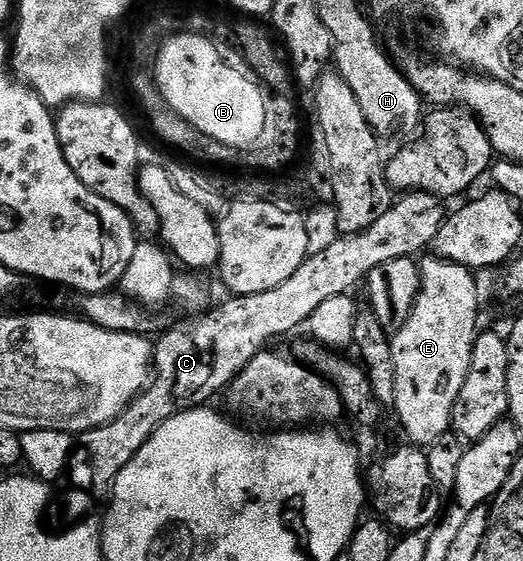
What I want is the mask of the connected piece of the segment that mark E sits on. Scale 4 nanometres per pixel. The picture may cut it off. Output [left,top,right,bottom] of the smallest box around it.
[390,257,481,449]

